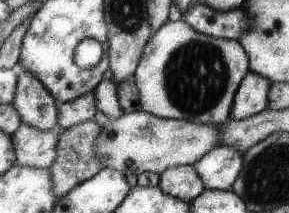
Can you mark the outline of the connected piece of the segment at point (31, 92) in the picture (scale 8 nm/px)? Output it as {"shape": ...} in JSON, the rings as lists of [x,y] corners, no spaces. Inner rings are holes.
{"shape":[[[18,69],[16,110],[24,124],[50,131],[59,122],[58,102],[36,75]]]}

